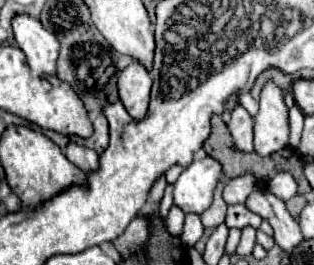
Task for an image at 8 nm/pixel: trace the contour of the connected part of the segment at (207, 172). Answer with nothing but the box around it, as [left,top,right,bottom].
[175,156,221,214]

